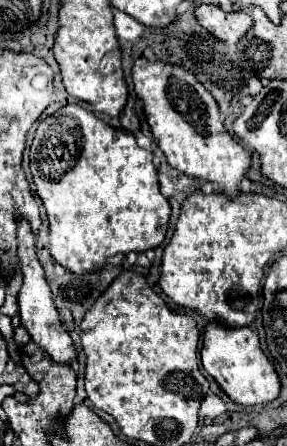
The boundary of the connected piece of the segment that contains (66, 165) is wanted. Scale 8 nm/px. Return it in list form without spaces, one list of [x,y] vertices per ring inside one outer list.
[[[67,105],[57,115],[39,123],[31,143],[31,175],[51,223],[51,257],[71,273],[89,273],[105,265],[105,259],[117,253],[143,253],[163,243],[171,205],[159,191],[157,171],[149,151],[141,149],[133,135],[107,125],[103,119],[79,105]]]

